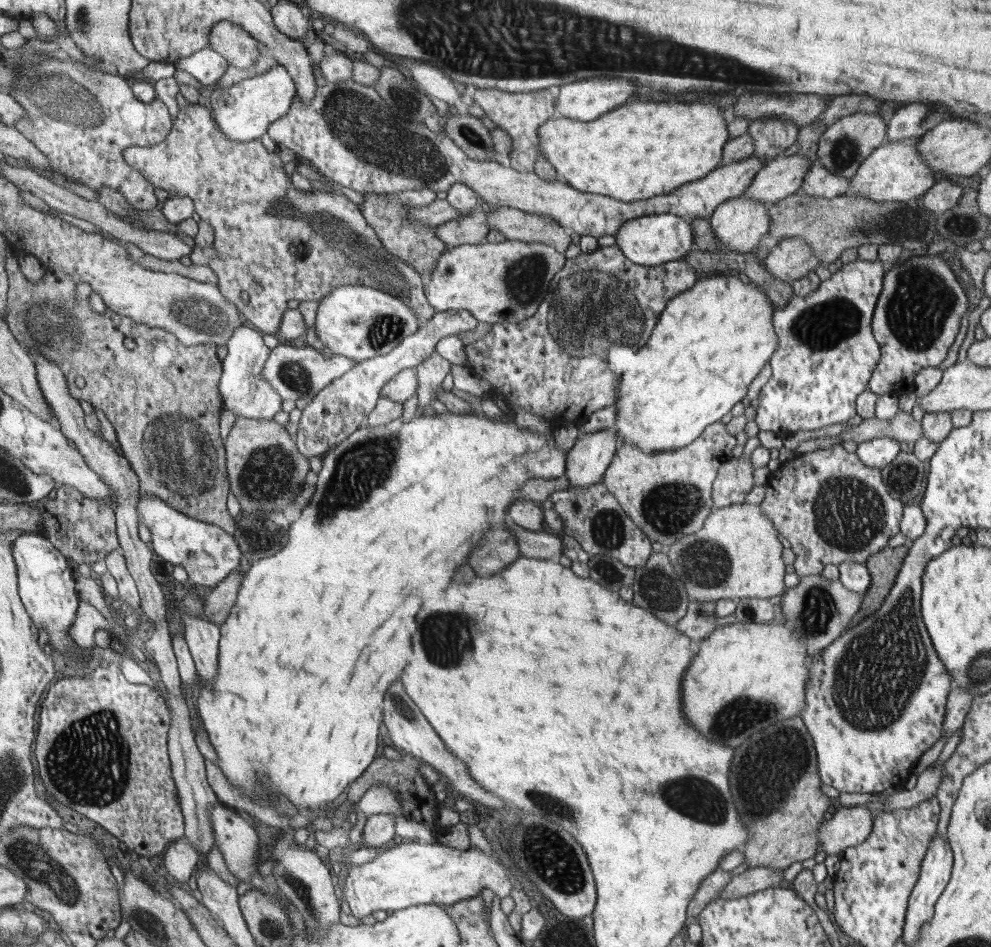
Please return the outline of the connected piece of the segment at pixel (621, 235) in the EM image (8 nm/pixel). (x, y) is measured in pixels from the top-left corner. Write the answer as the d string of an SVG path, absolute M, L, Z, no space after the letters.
M670 212L626 221L614 238L626 258L642 266L656 266L684 258L694 247L695 231L693 224L686 217Z

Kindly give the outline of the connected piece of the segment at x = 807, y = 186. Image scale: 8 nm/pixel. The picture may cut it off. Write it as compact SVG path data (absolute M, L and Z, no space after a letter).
M814 164L802 179L802 188L808 196L820 196L822 198L834 198L846 194L850 184L850 178L840 178L823 168L820 164Z

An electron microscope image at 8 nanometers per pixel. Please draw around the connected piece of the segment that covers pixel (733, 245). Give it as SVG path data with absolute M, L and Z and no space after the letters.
M734 197L725 204L718 205L716 212L709 218L710 228L718 238L717 250L737 251L750 257L754 248L758 247L761 236L770 232L773 216L770 215L770 204L758 200Z

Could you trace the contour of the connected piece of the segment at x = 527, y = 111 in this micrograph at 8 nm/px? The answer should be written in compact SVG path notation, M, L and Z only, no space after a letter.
M476 89L474 102L480 106L498 128L506 130L512 138L512 151L504 158L510 167L519 171L535 171L537 160L541 156L541 142L539 132L542 125L546 124L556 112L557 95L548 89L530 92L511 93L498 89Z

